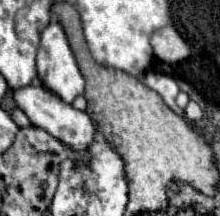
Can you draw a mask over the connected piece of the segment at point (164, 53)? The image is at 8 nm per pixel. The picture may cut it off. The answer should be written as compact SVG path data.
M163 27L155 31L151 35L151 47L155 57L165 63L179 63L189 57L189 45L173 27Z

